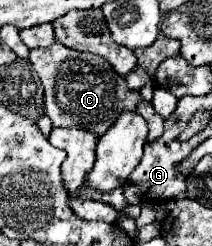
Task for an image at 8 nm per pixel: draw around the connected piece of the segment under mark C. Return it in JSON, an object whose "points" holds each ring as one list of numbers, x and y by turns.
{"points":[[53,44,49,48,31,50,29,62,45,86,45,110,53,126,81,126,101,136,109,126,113,126,121,112,135,112,135,106,141,100,141,94,129,92,129,88,125,88,123,76,117,76,117,72,109,68,109,62,101,60,99,56]]}

